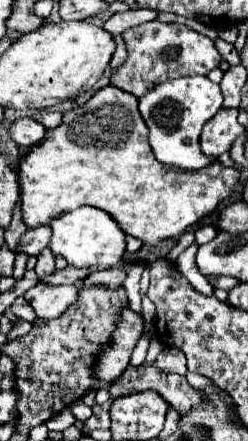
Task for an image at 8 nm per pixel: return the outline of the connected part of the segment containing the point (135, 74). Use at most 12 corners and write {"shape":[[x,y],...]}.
{"shape":[[181,23],[123,33],[111,85],[135,97],[221,63],[209,37]]}

